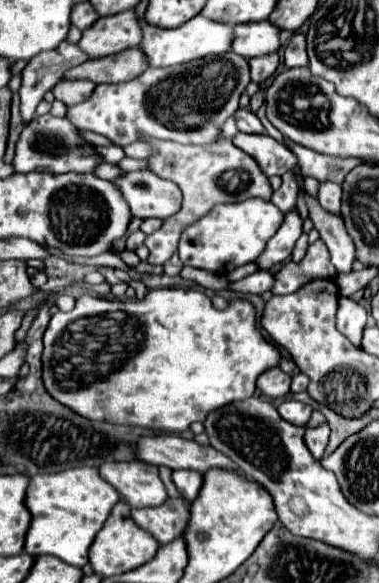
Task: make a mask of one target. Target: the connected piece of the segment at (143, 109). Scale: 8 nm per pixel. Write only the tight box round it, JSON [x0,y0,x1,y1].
[67,50,251,146]

